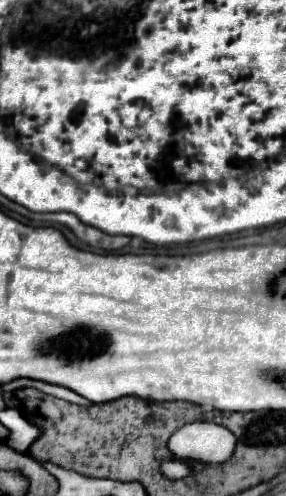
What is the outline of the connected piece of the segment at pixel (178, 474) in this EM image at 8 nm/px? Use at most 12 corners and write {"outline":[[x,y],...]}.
{"outline":[[170,458],[160,464],[160,472],[170,480],[180,480],[192,474],[186,460]]}

